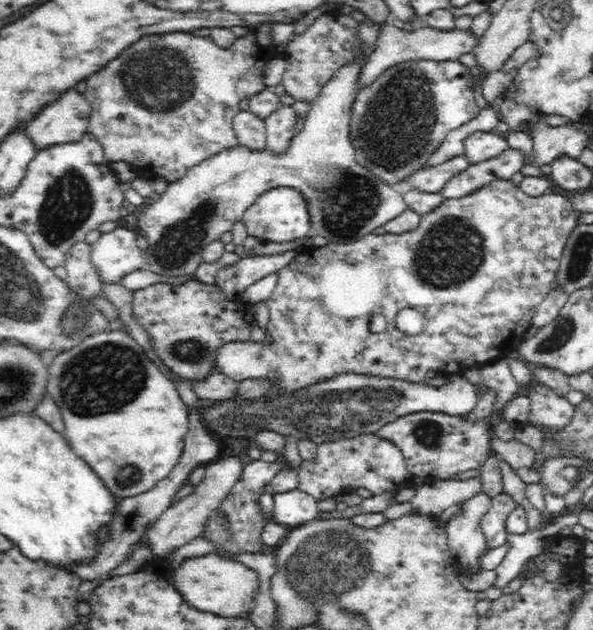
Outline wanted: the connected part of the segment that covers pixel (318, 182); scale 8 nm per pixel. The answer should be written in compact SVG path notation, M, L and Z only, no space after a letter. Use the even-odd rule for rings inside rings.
M363 24L359 28L358 38L362 40L363 54L359 63L349 63L339 69L331 80L323 86L317 98L311 103L302 129L291 139L290 145L282 155L275 155L273 151L254 151L250 147L237 145L222 150L213 158L208 158L197 166L190 168L183 178L167 185L166 190L155 197L153 203L144 208L137 216L140 235L147 241L144 259L148 271L159 276L180 277L193 275L200 266L202 251L209 245L219 243L225 232L230 232L232 226L243 221L244 212L254 204L258 196L277 187L291 187L297 189L308 201L311 228L310 237L321 236L328 243L347 245L357 242L363 236L371 234L376 228L397 218L405 209L406 202L402 194L391 188L383 178L373 174L369 168L361 166L355 158L355 149L350 141L350 112L357 94L357 78L365 54L369 54L375 46L381 25Z

